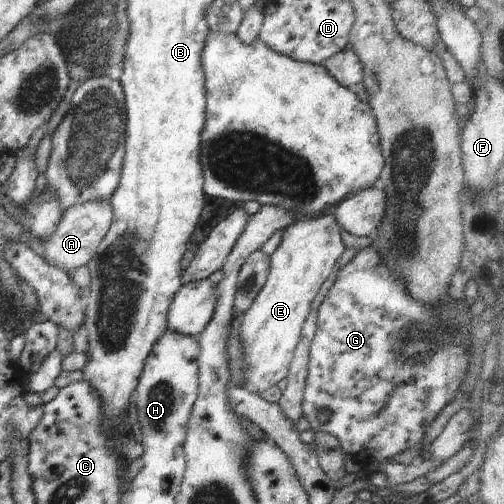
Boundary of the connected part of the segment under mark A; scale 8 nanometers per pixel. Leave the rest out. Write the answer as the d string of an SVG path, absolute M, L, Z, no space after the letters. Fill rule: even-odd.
M89 200L67 208L57 229L42 242L46 254L46 257L42 258L64 272L87 266L87 262L94 256L96 248L106 236L113 218L113 210L107 200Z

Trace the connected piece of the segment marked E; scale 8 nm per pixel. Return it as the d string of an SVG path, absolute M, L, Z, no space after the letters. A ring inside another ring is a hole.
M331 209L314 217L300 218L283 230L280 245L269 256L271 263L266 282L243 314L239 336L245 362L244 387L256 394L288 376L302 325L312 309L312 300L322 283L336 270L338 258L346 248L340 229Z

